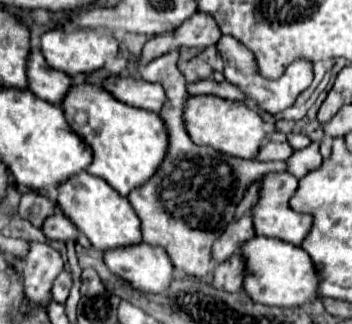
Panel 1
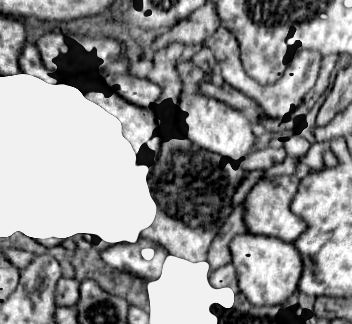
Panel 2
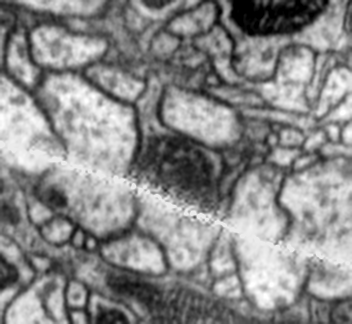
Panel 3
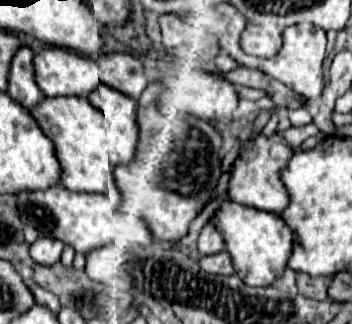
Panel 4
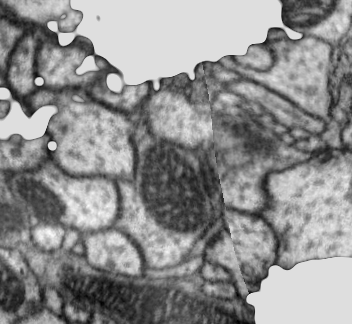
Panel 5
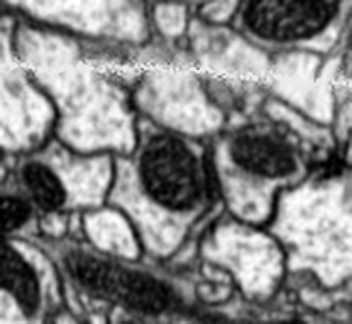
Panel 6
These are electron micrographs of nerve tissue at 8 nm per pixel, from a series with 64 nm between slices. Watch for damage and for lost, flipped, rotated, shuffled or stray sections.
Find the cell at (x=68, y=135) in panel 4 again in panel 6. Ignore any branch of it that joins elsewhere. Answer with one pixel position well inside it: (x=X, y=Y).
(x=92, y=117)

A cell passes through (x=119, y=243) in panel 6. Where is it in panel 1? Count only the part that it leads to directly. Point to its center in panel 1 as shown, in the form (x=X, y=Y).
(x=147, y=267)

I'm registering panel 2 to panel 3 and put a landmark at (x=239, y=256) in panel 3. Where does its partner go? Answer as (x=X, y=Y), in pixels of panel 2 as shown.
(x=230, y=255)

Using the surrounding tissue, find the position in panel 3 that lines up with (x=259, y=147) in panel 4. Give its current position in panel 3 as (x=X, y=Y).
(x=251, y=168)

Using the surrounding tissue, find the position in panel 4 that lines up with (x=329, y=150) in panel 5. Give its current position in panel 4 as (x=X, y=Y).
(x=325, y=138)

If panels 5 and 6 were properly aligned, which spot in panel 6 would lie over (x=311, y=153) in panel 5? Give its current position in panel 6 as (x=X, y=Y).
(x=317, y=168)

